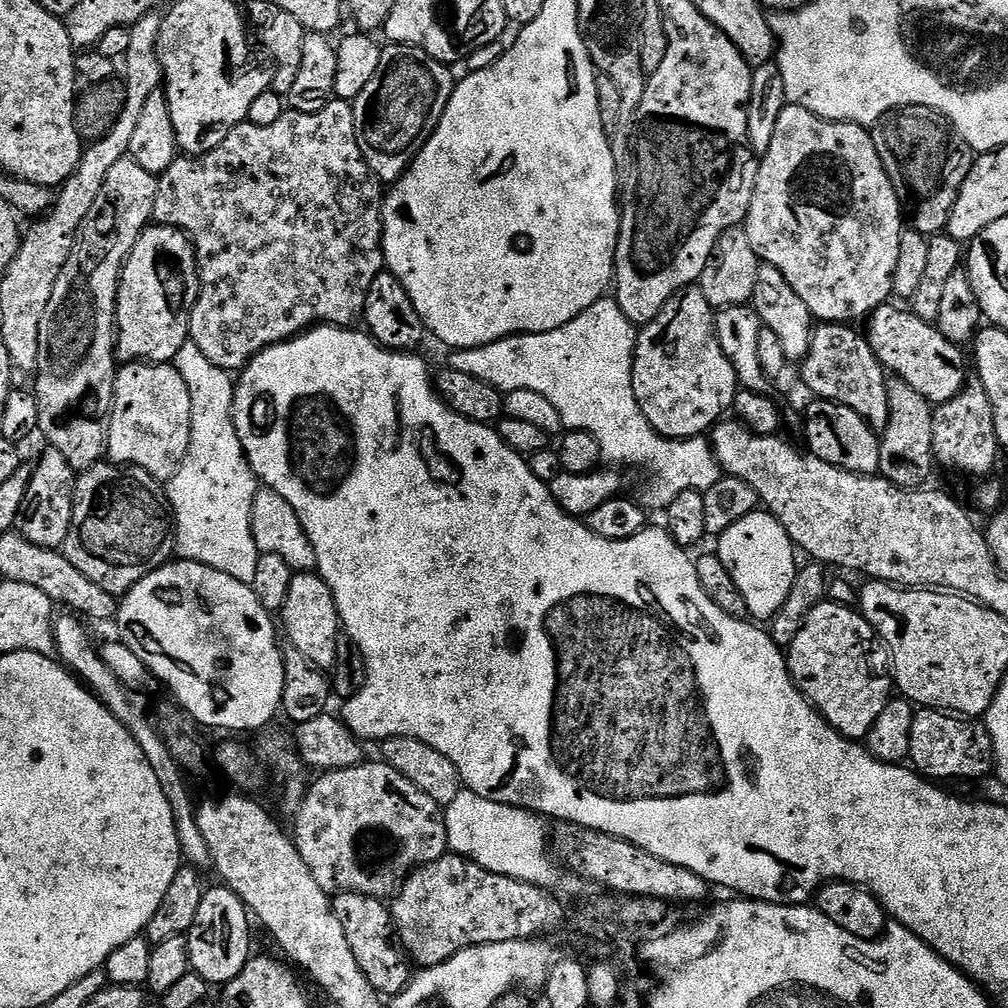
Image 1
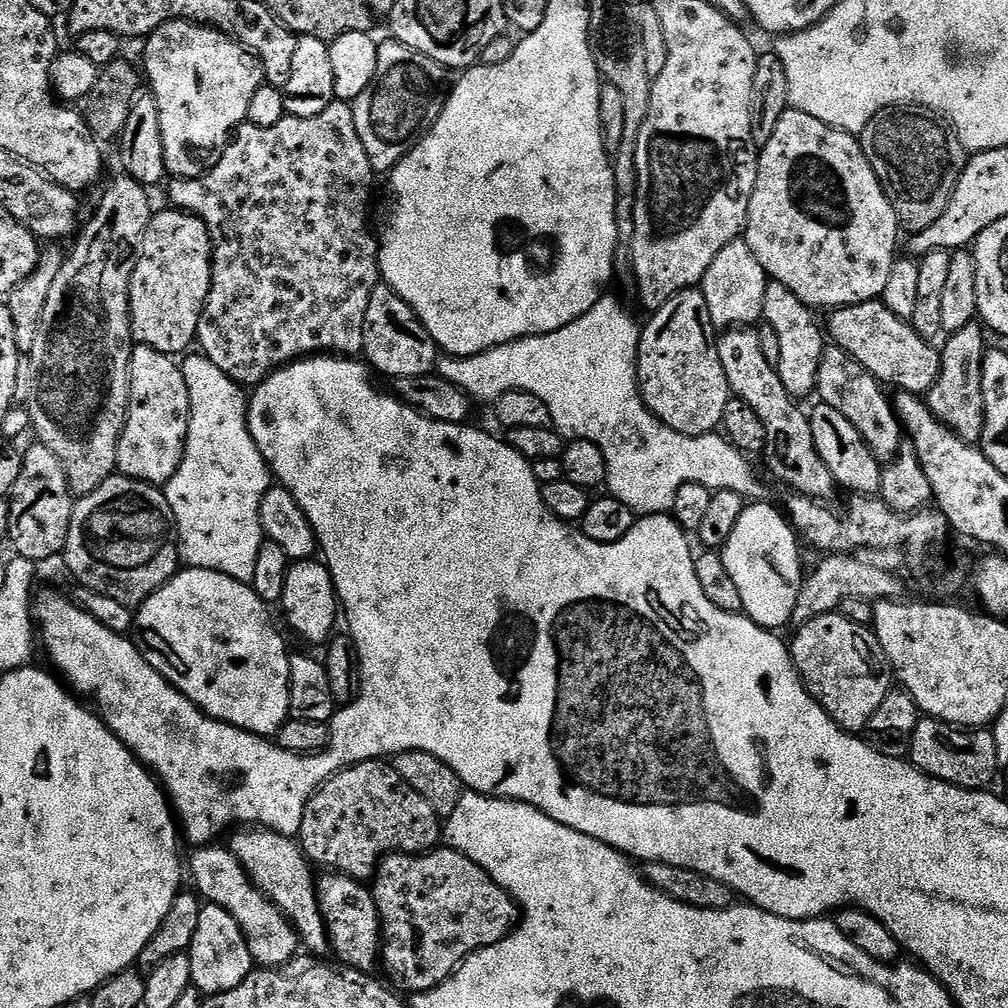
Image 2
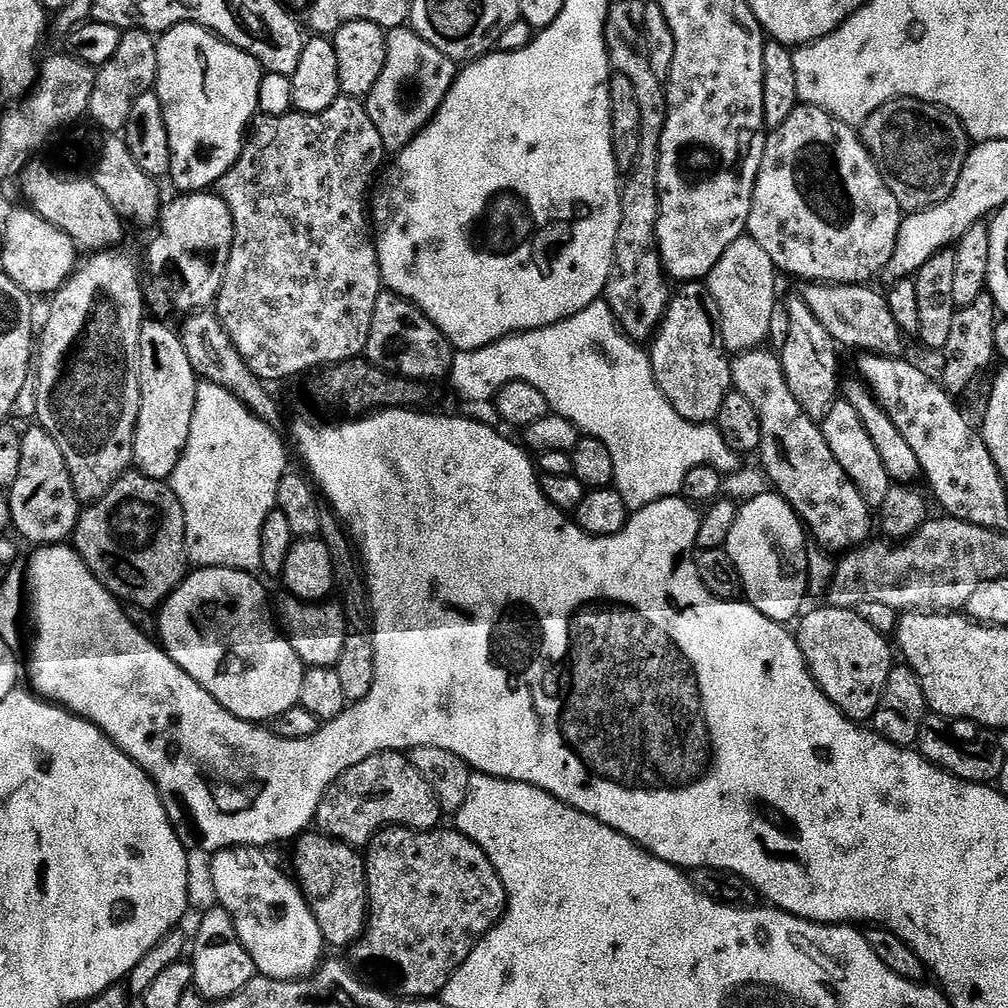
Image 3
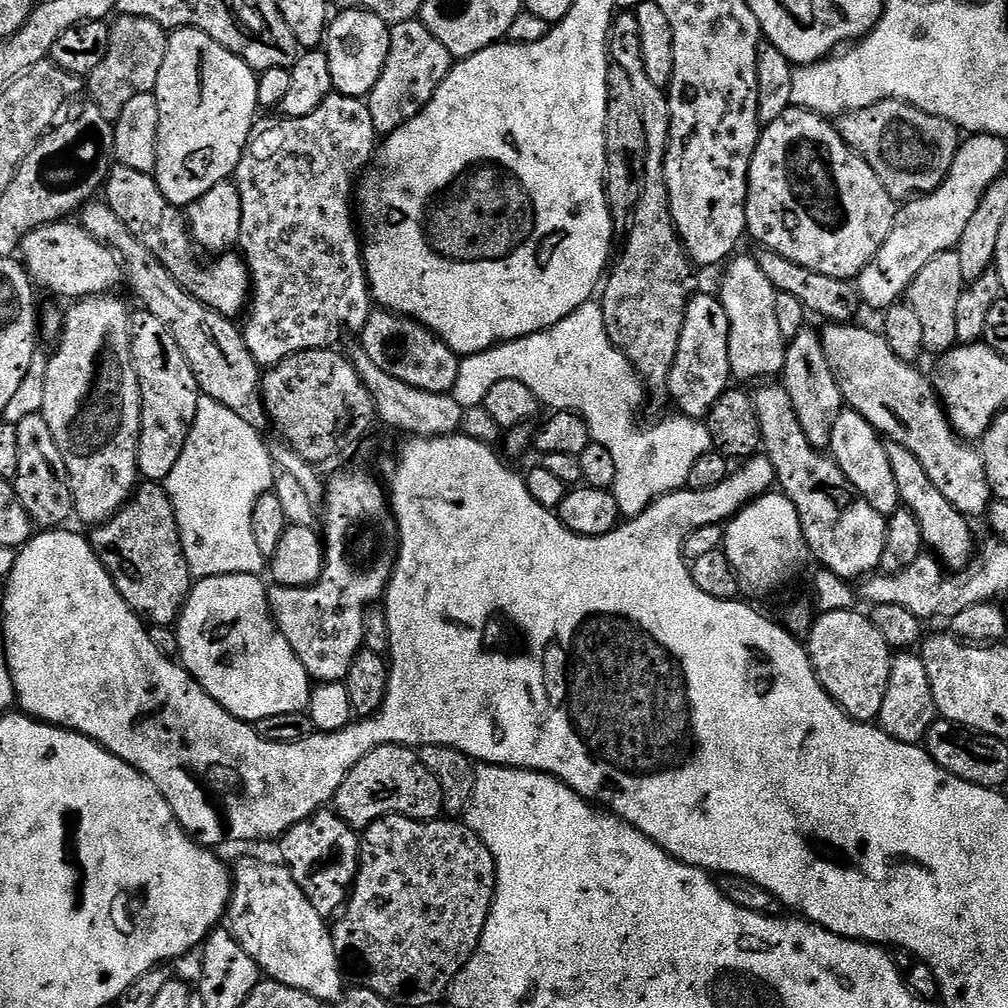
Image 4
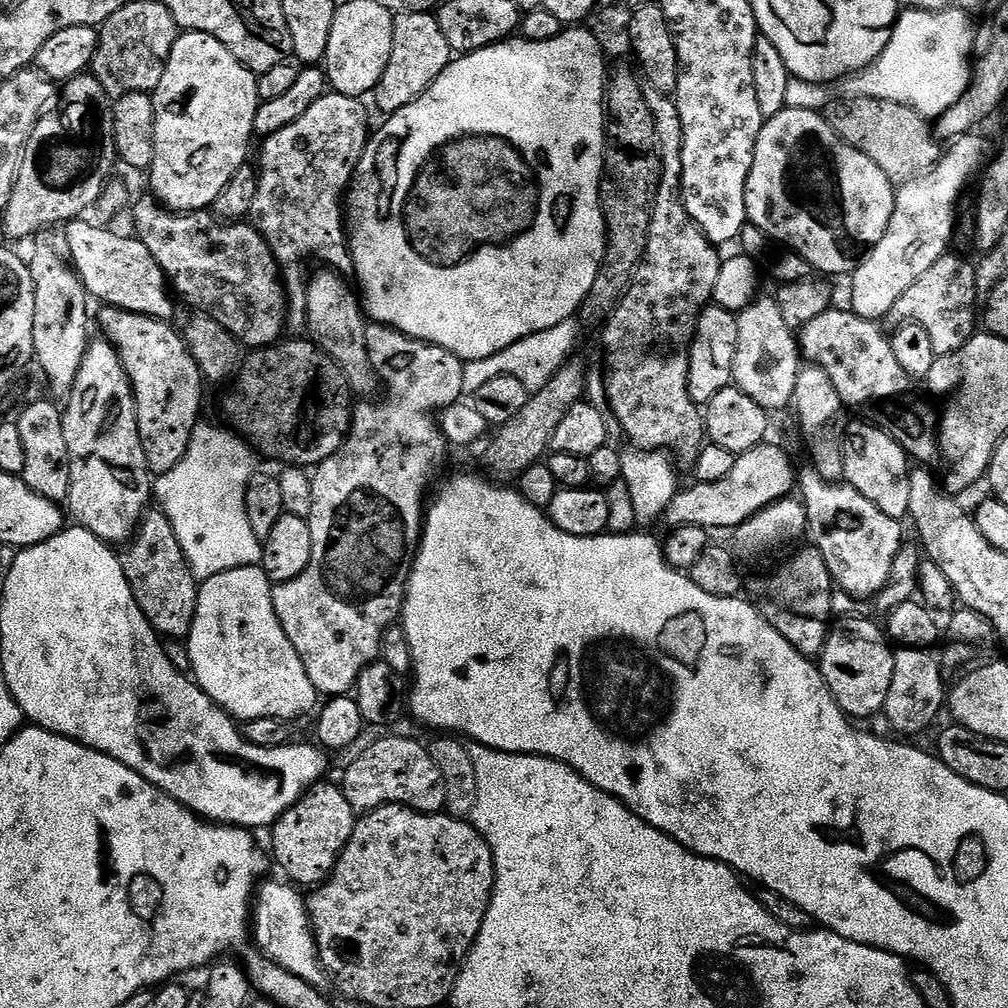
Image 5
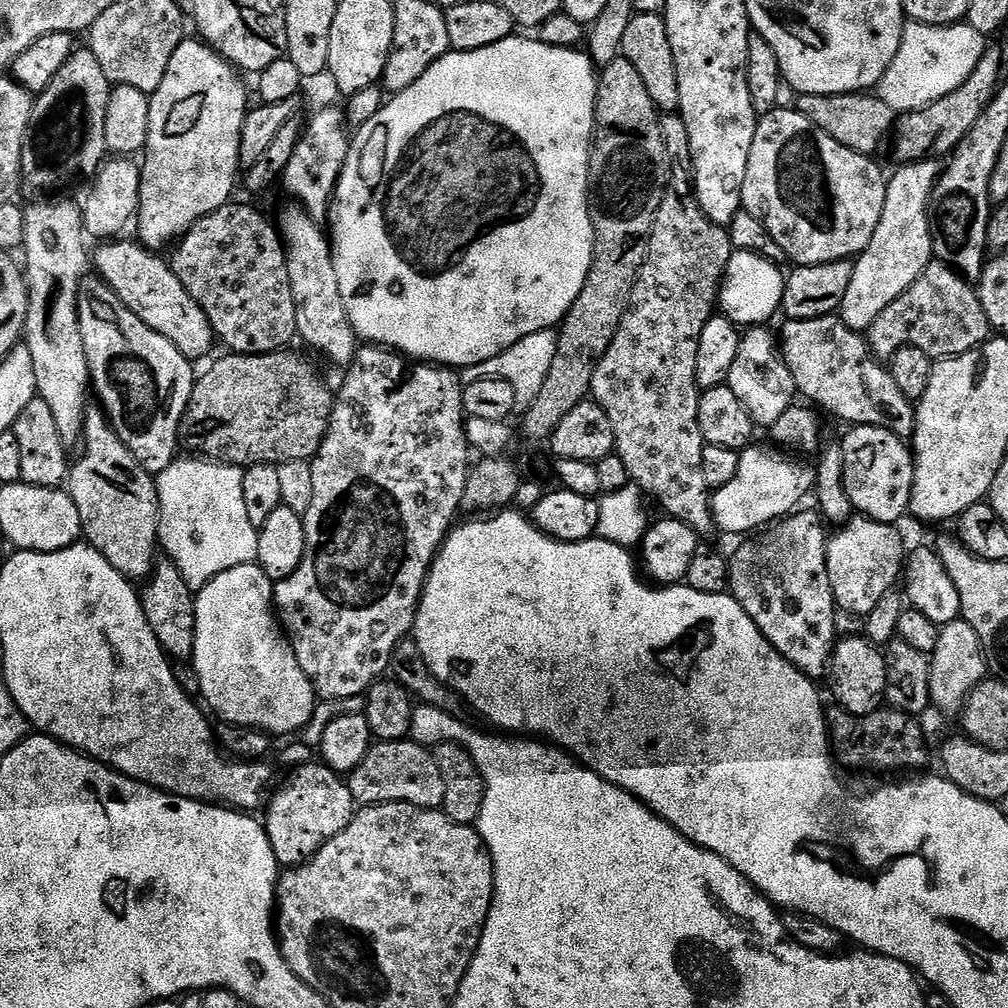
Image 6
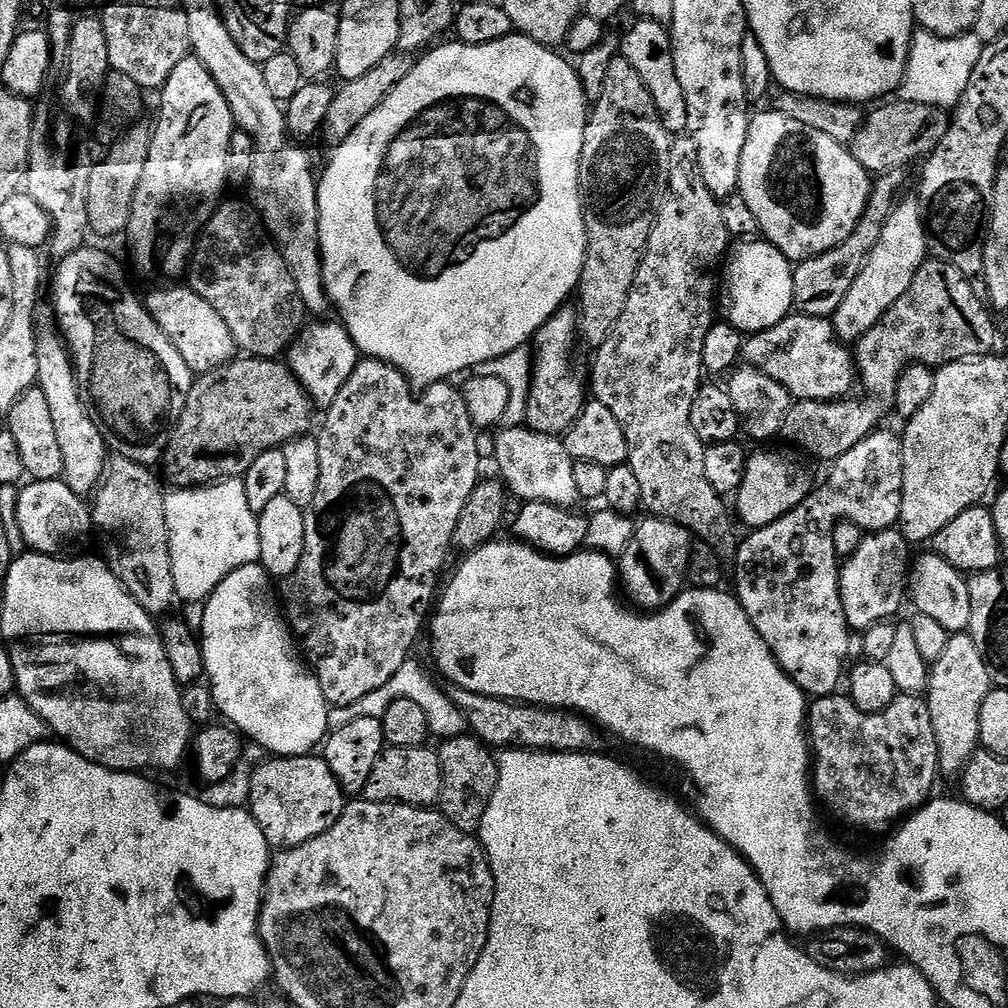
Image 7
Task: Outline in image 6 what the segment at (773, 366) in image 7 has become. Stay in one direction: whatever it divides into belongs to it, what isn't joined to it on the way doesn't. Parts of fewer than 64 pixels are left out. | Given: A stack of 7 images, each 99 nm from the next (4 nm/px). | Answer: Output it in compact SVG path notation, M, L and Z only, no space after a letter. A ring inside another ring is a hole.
M836 314L809 320L788 320L785 325L778 349L801 397L813 400L808 402L817 409L825 408L830 415L845 420L845 425L891 426L895 436L911 437L916 430L913 401L898 390L891 371L873 356L861 333L850 330L850 326L846 326Z

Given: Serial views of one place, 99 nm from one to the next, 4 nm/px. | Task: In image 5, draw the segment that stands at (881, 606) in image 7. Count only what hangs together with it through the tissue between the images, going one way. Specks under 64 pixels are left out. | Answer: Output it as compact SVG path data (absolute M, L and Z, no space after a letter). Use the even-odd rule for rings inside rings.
M810 466L798 472L799 499L808 519L807 539L812 539L815 551L822 554L833 585L856 600L871 601L886 586L894 566L894 554L905 543L904 524L882 514L870 498L862 498L858 490L844 482L826 482Z

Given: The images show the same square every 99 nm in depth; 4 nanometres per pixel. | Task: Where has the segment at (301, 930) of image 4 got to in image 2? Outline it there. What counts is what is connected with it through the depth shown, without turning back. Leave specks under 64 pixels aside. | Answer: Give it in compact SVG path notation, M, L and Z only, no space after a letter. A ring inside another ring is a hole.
M200 846L195 849L192 856L192 880L195 891L209 904L220 904L227 909L238 922L240 929L244 932L244 937L248 943L248 949L253 961L260 966L279 966L287 964L293 956L297 955L301 947L302 937L296 930L296 925L285 916L279 905L265 894L260 885L252 879L249 871L245 868L239 857L235 856L231 847L216 848L220 846Z

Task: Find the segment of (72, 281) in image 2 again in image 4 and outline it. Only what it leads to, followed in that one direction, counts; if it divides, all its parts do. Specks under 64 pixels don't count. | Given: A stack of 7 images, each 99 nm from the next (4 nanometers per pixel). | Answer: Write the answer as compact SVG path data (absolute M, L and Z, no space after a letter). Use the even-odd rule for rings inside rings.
M116 294L93 296L75 301L69 307L72 309L66 312L64 330L58 337L60 349L57 350L56 357L49 362L48 369L44 372L44 405L42 405L42 411L46 423L50 425L50 434L54 434L54 442L58 442L58 450L62 450L62 462L66 462L75 519L77 521L80 519L82 523L88 524L87 526L103 524L104 521L115 516L132 499L132 494L136 491L138 481L141 479L140 467L138 466L138 450L140 449L140 383L132 365L134 320L128 317L128 308L118 297L119 295Z

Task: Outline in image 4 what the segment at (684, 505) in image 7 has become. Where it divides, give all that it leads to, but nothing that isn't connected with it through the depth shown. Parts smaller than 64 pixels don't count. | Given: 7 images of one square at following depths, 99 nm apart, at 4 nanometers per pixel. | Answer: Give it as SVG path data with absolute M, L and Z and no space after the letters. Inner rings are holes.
M621 11L613 19L612 30L608 33L608 50L611 63L626 70L638 93L642 126L646 126L646 162L644 189L626 228L628 241L624 244L624 253L615 257L602 284L606 334L612 345L631 362L647 391L664 398L668 396L668 375L674 366L678 338L682 338L682 322L686 322L686 306L697 291L696 276L692 273L694 265L688 259L688 251L684 249L672 221L664 173L670 142L670 106L667 91L654 86L646 74L646 66L642 63L642 33L638 31L635 11Z

